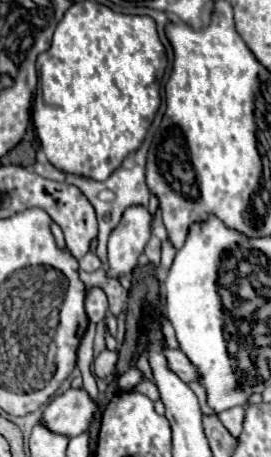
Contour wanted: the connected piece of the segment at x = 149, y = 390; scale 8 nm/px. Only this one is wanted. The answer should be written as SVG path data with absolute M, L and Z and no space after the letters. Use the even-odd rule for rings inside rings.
M145 380L145 382L137 384L137 386L135 386L135 390L137 390L137 392L141 392L141 394L145 394L145 396L149 396L153 402L157 402L157 400L159 400L157 386L155 386L151 380Z

